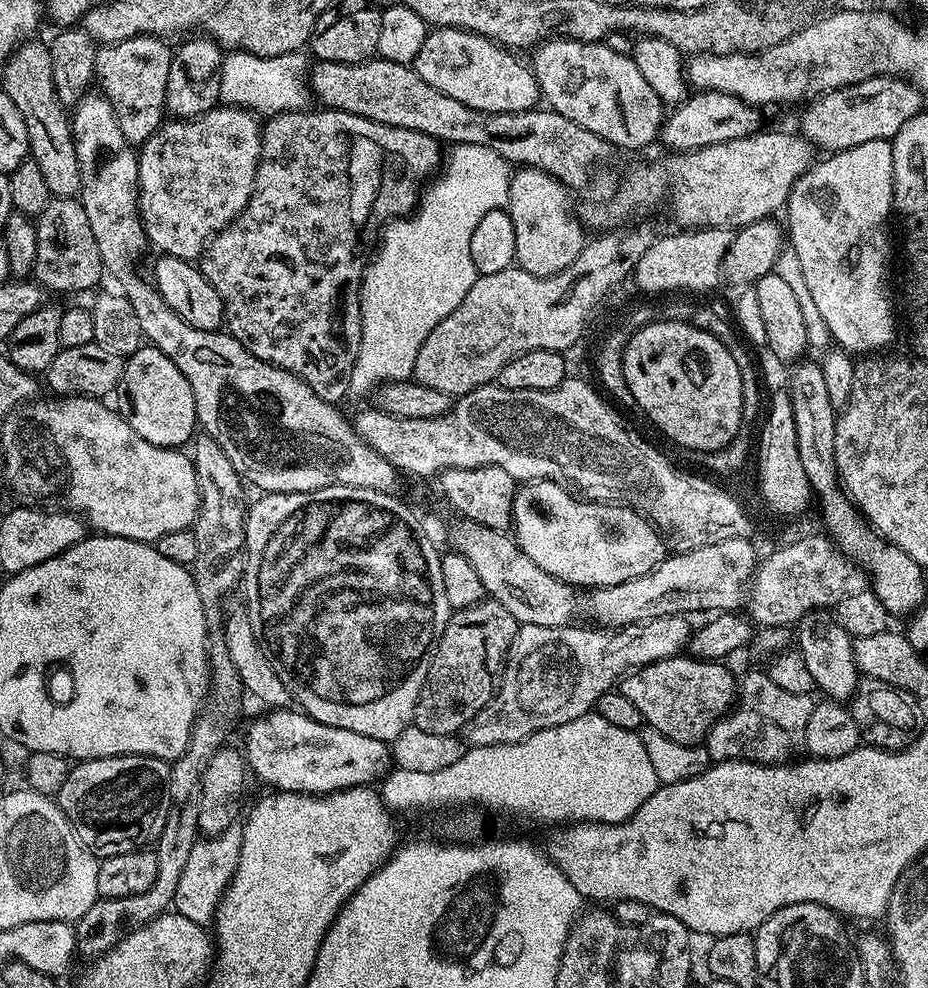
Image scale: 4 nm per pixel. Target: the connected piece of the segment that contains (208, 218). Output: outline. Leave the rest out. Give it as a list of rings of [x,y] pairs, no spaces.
[[[217,106],[209,112],[203,112],[201,116],[194,116],[190,120],[169,119],[160,125],[156,135],[152,136],[145,144],[138,148],[138,182],[140,183],[140,221],[144,223],[144,229],[148,235],[149,245],[157,253],[183,260],[199,261],[203,257],[211,239],[216,233],[221,232],[227,224],[232,223],[248,205],[248,199],[252,196],[252,189],[256,186],[256,171],[260,165],[260,137],[262,135],[261,121],[249,109],[235,106]]]

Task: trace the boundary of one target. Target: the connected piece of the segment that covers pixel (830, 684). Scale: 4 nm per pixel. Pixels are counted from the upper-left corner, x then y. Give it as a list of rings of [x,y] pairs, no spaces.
[[[824,610],[806,613],[795,625],[794,640],[800,643],[798,651],[802,662],[806,662],[806,667],[810,669],[813,685],[817,689],[821,688],[825,697],[837,702],[851,701],[862,679],[862,673],[854,662],[853,637],[842,630],[835,615]]]

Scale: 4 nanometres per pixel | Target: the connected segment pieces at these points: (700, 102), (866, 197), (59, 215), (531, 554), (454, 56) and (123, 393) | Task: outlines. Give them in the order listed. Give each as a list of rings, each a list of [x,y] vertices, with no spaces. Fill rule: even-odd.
[[[699,90],[693,91],[688,99],[682,104],[677,104],[665,115],[664,125],[660,127],[660,134],[658,137],[659,143],[665,144],[668,150],[673,153],[678,152],[693,152],[698,148],[705,148],[711,144],[718,142],[730,142],[738,138],[746,138],[747,136],[754,136],[758,131],[760,116],[755,107],[751,104],[744,103],[743,100],[737,96],[730,94],[722,94],[721,92],[702,92]]]
[[[875,140],[874,142],[862,142],[862,146],[847,148],[841,152],[834,152],[817,159],[794,182],[794,186],[788,195],[786,213],[788,212],[788,228],[786,224],[786,240],[790,245],[790,251],[798,254],[798,262],[802,262],[802,278],[806,278],[806,286],[810,289],[810,295],[822,314],[822,322],[830,330],[832,340],[843,351],[849,354],[876,354],[884,348],[896,336],[896,316],[892,313],[892,300],[888,297],[888,259],[892,256],[892,240],[888,237],[888,215],[893,215],[892,199],[894,198],[894,154],[892,153],[891,140]]]
[[[58,196],[49,200],[36,220],[36,237],[38,258],[34,276],[47,291],[49,288],[52,292],[88,292],[105,275],[94,230],[90,230],[90,221],[79,199]]]
[[[533,480],[527,486],[517,487],[516,497],[512,499],[511,527],[516,528],[516,543],[526,558],[533,560],[534,566],[542,566],[546,574],[559,576],[562,582],[573,586],[607,586],[626,582],[631,576],[646,574],[666,555],[665,541],[638,512],[618,510],[617,505],[607,502],[578,502],[568,489],[549,480]]]
[[[436,26],[422,42],[414,67],[422,82],[430,82],[434,90],[458,98],[462,106],[483,112],[531,112],[541,103],[540,87],[531,67],[523,68],[512,56],[509,49],[476,32]]]
[[[142,346],[124,362],[124,373],[118,385],[118,411],[146,442],[159,448],[179,449],[193,439],[197,431],[196,407],[190,382],[174,366],[167,351],[160,346]]]

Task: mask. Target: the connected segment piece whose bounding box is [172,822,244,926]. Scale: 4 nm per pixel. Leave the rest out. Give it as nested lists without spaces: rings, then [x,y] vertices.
[[[237,822],[226,826],[216,836],[197,840],[194,850],[190,850],[190,859],[182,870],[182,878],[178,881],[178,890],[174,890],[172,908],[182,914],[182,918],[190,918],[190,922],[211,925],[216,919],[216,908],[232,880],[234,870],[238,866],[238,854],[242,854],[243,823]]]

